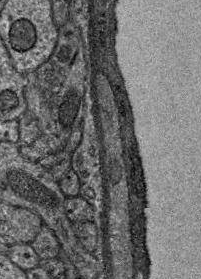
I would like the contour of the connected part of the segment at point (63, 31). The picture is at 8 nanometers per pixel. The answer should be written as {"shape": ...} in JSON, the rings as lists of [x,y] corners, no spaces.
{"shape":[[[68,20],[58,28],[58,39],[51,57],[37,69],[24,76],[26,79],[24,97],[27,103],[27,112],[36,118],[40,133],[47,139],[51,147],[51,153],[54,154],[63,149],[72,132],[81,127],[83,118],[85,61],[78,27]]]}

